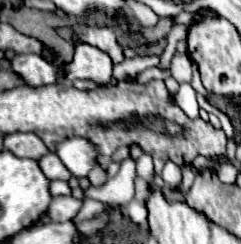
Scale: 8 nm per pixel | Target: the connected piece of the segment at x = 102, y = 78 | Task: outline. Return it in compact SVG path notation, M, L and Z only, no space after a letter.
M74 42L72 62L62 64L62 82L70 84L78 78L90 78L96 84L108 84L112 80L112 60L106 52L86 42Z

